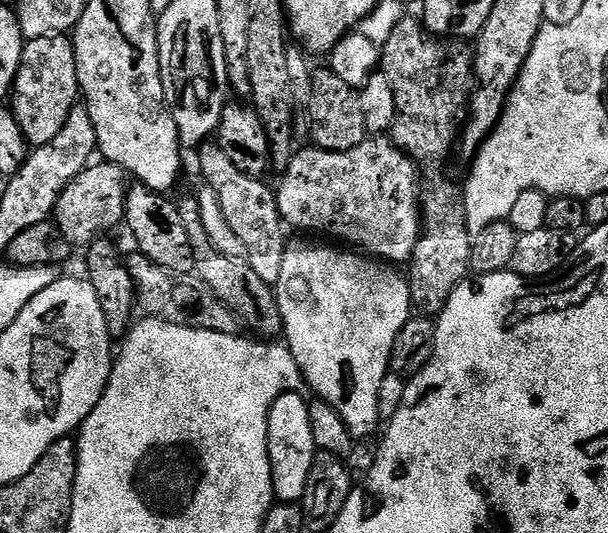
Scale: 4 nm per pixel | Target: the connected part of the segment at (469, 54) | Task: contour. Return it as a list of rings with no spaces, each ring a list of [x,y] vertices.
[[[404,16],[403,21],[389,35],[381,47],[381,72],[393,86],[393,96],[397,103],[395,122],[389,137],[394,145],[403,150],[416,166],[439,173],[447,161],[451,149],[456,148],[461,126],[469,112],[471,90],[475,88],[475,58],[470,44],[460,43],[455,39],[436,39],[427,32],[422,20]]]

